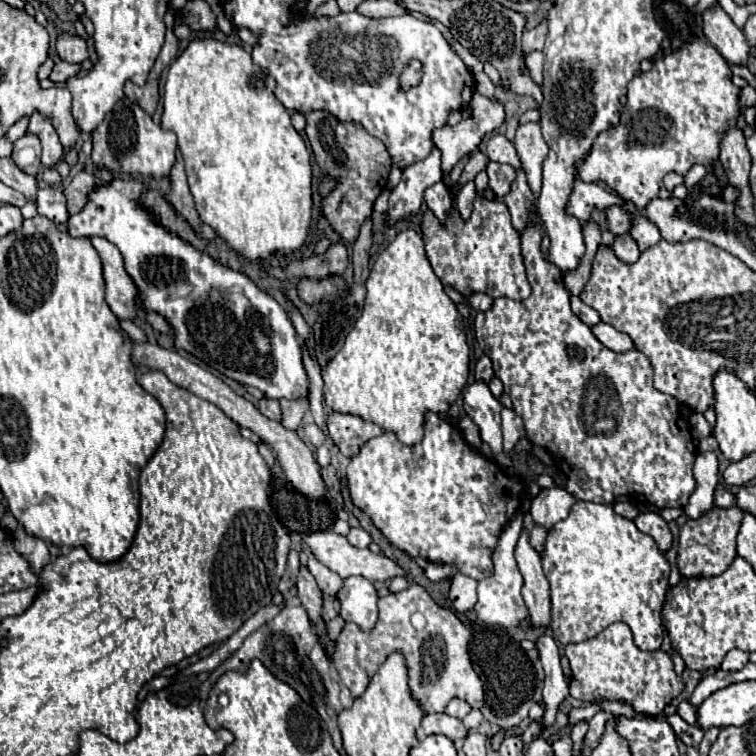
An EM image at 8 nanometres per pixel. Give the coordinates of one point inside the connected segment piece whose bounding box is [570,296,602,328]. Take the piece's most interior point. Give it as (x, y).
(589, 316)

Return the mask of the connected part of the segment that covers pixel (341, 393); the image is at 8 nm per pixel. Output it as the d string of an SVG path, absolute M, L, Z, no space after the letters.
M404 230L396 236L396 240L384 250L380 252L380 256L376 258L372 270L370 270L370 276L368 276L368 282L366 282L366 304L364 304L364 310L362 310L362 316L358 318L358 322L354 324L352 332L346 336L346 344L342 346L342 350L330 360L330 364L326 366L328 368L328 374L324 370L322 378L324 378L324 400L326 404L334 410L334 412L342 412L342 414L354 414L354 416L360 416L368 422L374 422L378 424L380 428L386 428L388 432L394 432L402 444L418 444L422 440L422 422L424 422L424 414L430 410L430 412L436 412L436 414L444 414L450 410L450 406L456 402L456 398L460 396L462 388L466 386L466 380L468 380L468 364L470 364L470 348L466 344L466 334L464 334L464 328L462 328L462 320L460 320L460 314L458 314L458 308L456 304L448 298L448 294L444 292L444 286L442 282L436 278L428 258L426 258L426 252L424 252L424 240L420 234L416 234L414 230Z

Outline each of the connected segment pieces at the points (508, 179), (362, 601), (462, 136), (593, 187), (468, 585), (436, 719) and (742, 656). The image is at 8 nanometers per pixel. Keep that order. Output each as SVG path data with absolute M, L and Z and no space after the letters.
M488 162L486 174L490 178L490 188L496 196L506 196L510 192L510 184L516 178L516 170L512 166L498 162Z
M346 578L336 598L340 600L340 616L346 622L354 622L362 632L374 630L378 622L378 590L368 578Z
M474 92L472 100L470 100L470 110L472 110L470 116L466 116L460 124L456 124L456 126L442 126L442 128L436 128L432 132L432 142L442 152L442 170L444 172L450 172L450 168L462 156L468 156L470 152L474 152L480 146L480 142L484 140L484 136L494 132L496 128L500 128L500 124L504 122L504 106L502 106L502 102L490 100L490 98L486 98L486 96L478 94L478 92Z
M582 180L574 182L574 194L570 196L568 208L580 222L587 221L594 210L606 210L610 206L624 206L618 194L610 194L598 184L586 184Z
M458 574L452 578L452 588L450 588L450 602L454 606L456 612L464 614L464 612L470 612L474 610L474 604L476 604L476 584L478 580L470 578L470 576L464 576L464 574Z
M426 714L416 730L417 739L422 741L433 734L442 734L448 736L450 740L458 740L458 738L466 738L468 730L464 728L462 720L452 718L448 714Z
M734 648L726 654L726 658L722 662L722 670L742 670L746 662L748 662L748 652Z

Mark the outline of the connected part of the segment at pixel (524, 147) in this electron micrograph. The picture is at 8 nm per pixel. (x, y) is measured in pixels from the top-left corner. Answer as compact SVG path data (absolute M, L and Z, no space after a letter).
M528 122L522 124L516 130L516 150L522 162L522 168L528 176L528 186L534 194L540 194L540 182L542 182L542 162L548 154L546 140L542 138L540 124L538 122Z

